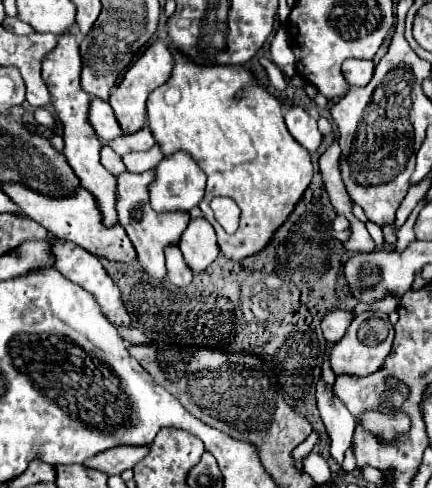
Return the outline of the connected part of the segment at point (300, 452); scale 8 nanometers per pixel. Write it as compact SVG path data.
M312 432L302 444L298 444L294 450L292 450L292 458L294 458L294 466L296 466L296 470L304 470L304 458L312 452L312 448L314 448L314 444L318 442L319 440L319 434L317 432Z

